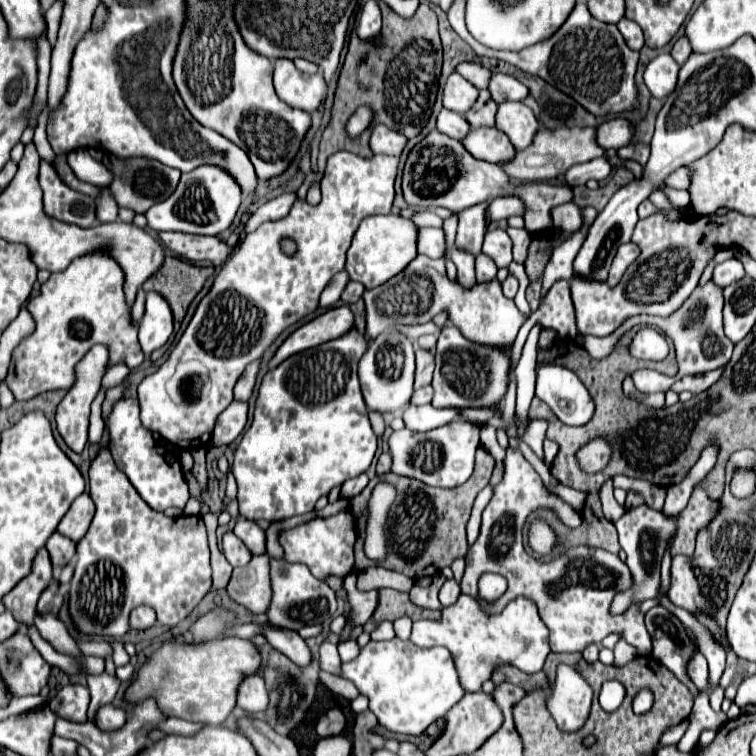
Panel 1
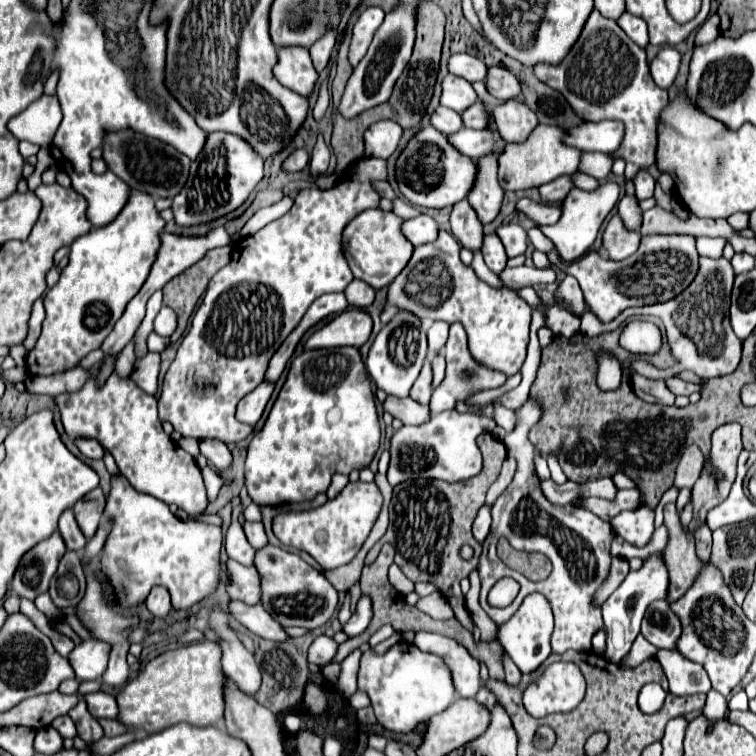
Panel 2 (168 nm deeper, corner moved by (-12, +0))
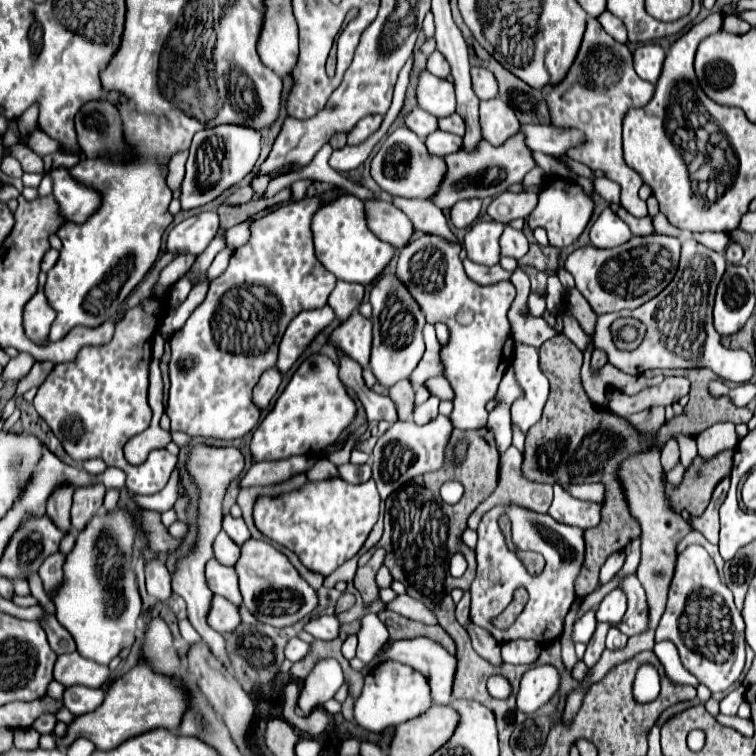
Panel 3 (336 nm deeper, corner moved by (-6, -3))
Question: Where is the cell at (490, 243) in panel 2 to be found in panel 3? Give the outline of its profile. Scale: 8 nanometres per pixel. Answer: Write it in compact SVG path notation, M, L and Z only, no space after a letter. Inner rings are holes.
M480 220L472 228L466 230L464 242L468 258L482 266L494 266L500 260L500 244L498 238L504 230L504 224Z

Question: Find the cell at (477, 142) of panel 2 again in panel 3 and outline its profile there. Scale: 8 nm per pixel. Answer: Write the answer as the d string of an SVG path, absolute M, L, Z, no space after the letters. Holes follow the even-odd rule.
M438 130L438 132L430 134L430 138L426 138L426 146L428 146L430 154L436 154L436 156L444 158L444 156L454 154L462 148L462 136L454 136L450 132Z

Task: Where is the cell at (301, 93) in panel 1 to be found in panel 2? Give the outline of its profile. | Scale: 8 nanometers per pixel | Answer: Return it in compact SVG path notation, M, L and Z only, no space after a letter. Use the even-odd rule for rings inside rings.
M284 47L278 49L278 63L274 65L274 77L288 89L308 97L318 73L312 67L310 53L304 47Z

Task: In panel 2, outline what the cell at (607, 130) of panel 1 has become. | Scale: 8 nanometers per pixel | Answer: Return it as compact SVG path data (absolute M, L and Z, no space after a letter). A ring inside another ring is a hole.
M600 121L600 123L580 123L576 129L566 129L564 145L572 145L580 151L600 151L612 153L620 147L624 137L624 125L620 121Z

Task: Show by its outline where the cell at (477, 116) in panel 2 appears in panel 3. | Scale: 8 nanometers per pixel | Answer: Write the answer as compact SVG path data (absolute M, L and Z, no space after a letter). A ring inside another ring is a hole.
M458 114L442 116L438 120L438 126L440 126L440 130L446 130L446 132L452 132L452 134L458 134L458 136L464 136L464 132L466 132L466 124L464 124L464 120Z

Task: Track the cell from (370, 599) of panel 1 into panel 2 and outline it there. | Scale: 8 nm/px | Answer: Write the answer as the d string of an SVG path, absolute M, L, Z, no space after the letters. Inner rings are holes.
M362 595L360 603L358 603L358 607L356 607L356 611L354 611L354 615L342 625L342 631L344 631L348 637L360 635L360 633L368 627L370 619L372 619L372 603L370 603L370 599L368 599L366 595Z

